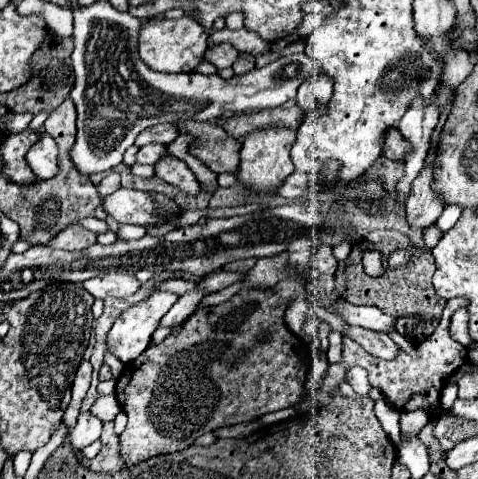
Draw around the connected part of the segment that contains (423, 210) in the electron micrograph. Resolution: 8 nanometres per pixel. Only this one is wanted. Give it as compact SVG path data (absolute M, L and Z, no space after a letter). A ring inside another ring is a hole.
M423 167L419 177L413 181L413 191L407 199L407 225L413 231L425 231L443 213L441 203L437 203L437 199L433 199L433 191L429 191L431 181L433 167Z

